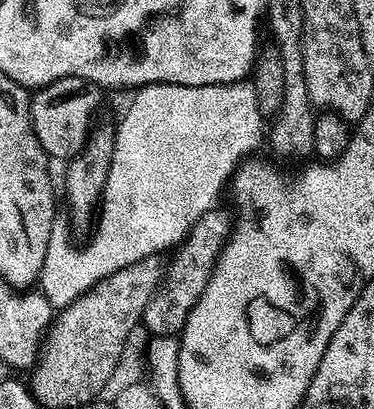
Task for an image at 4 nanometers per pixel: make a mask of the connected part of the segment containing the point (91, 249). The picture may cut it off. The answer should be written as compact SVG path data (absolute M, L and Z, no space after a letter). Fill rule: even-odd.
M252 82L198 87L156 83L140 88L134 95L137 96L130 101L121 124L118 122L115 127L117 136L111 153L111 169L107 169L107 185L95 215L97 228L89 244L81 248L73 244L68 218L58 217L51 227L51 241L47 241L47 257L43 257L39 290L55 309L69 307L99 281L111 277L111 273L135 265L135 261L143 261L143 257L161 255L165 250L176 248L199 217L220 204L217 202L224 191L226 194L238 167L263 143L263 118Z

